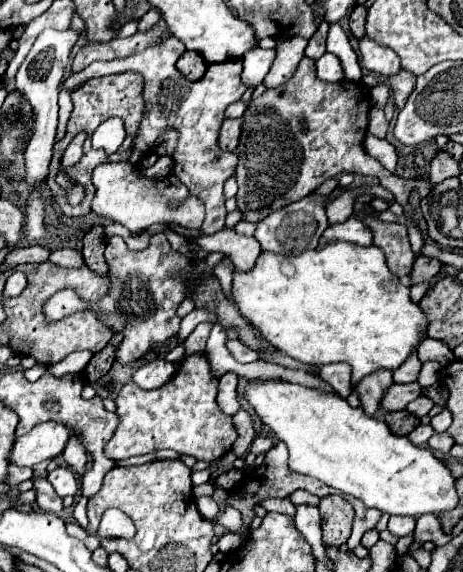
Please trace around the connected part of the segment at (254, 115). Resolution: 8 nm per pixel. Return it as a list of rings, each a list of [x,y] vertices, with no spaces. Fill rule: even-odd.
[[[302,58],[294,76],[272,90],[264,90],[258,98],[246,102],[242,116],[242,136],[236,148],[238,166],[238,208],[244,220],[258,222],[270,212],[284,208],[302,196],[314,192],[324,180],[342,172],[376,176],[380,184],[394,194],[404,213],[418,223],[415,209],[408,205],[411,191],[416,187],[425,198],[431,192],[428,180],[406,180],[388,172],[376,158],[364,150],[364,136],[368,128],[370,90],[362,82],[324,82],[316,76],[314,60]]]

